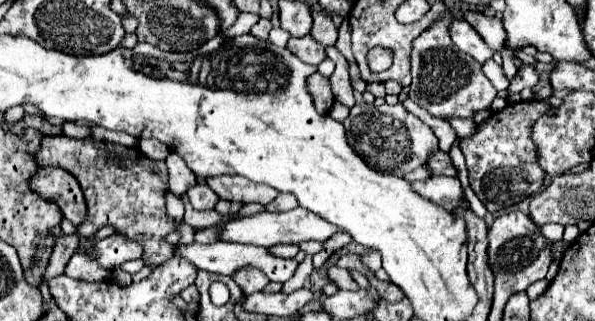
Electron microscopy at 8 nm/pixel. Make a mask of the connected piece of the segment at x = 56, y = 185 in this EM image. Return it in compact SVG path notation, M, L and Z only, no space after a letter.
M39 167L35 179L31 179L31 189L45 195L45 199L59 203L65 219L69 219L75 227L87 219L83 191L79 183L75 183L75 177L67 175L67 171L59 171L57 167Z

